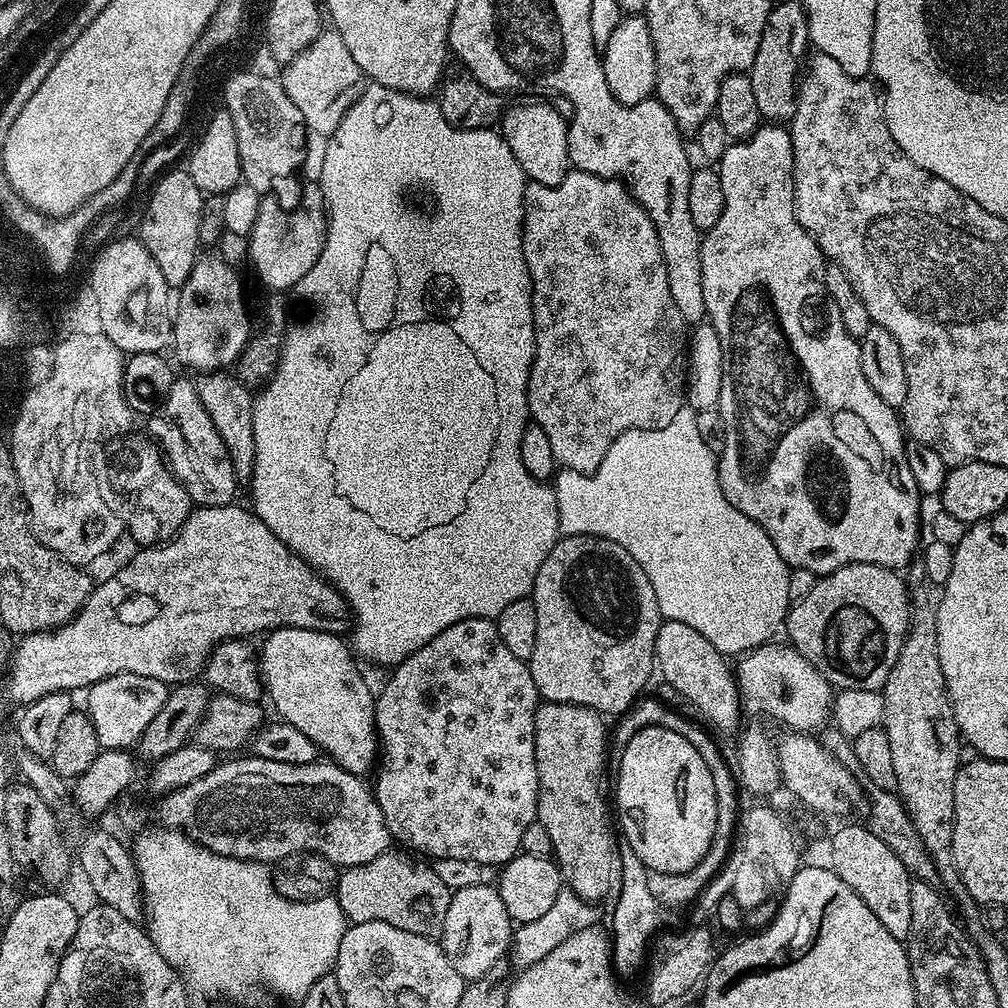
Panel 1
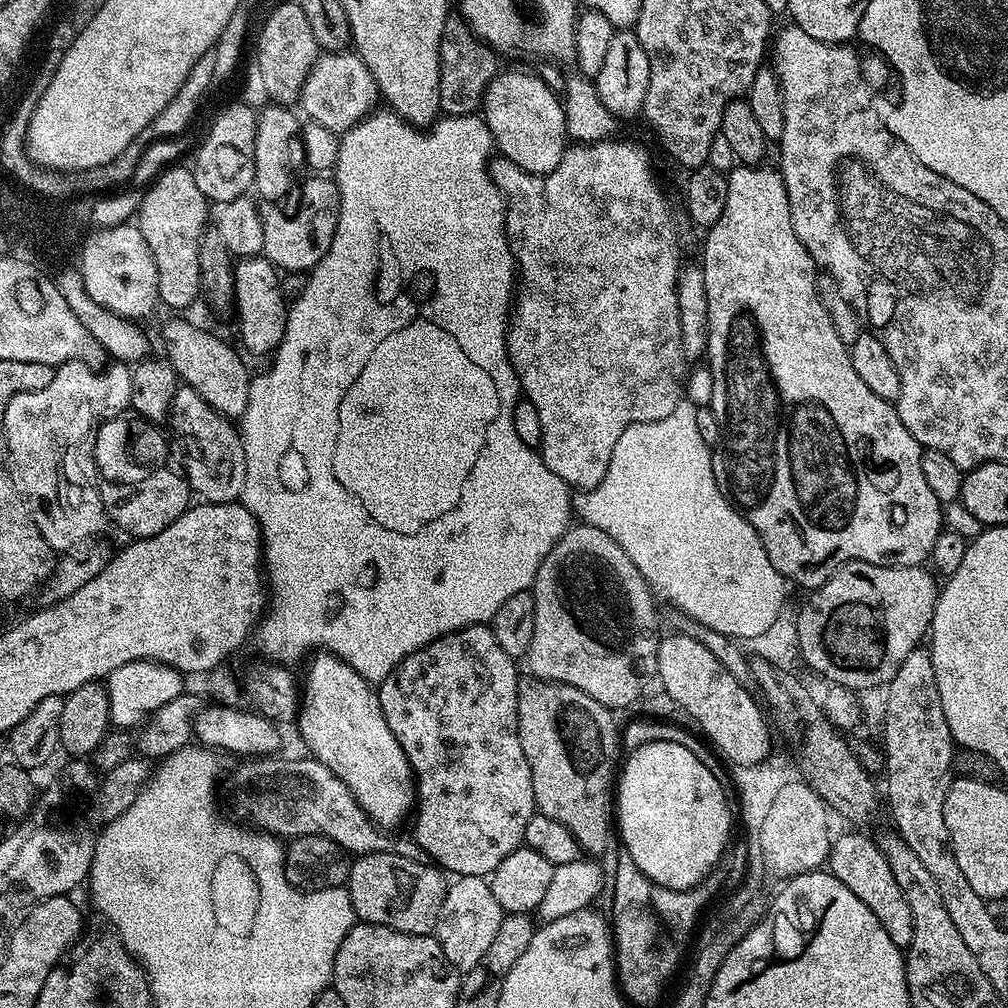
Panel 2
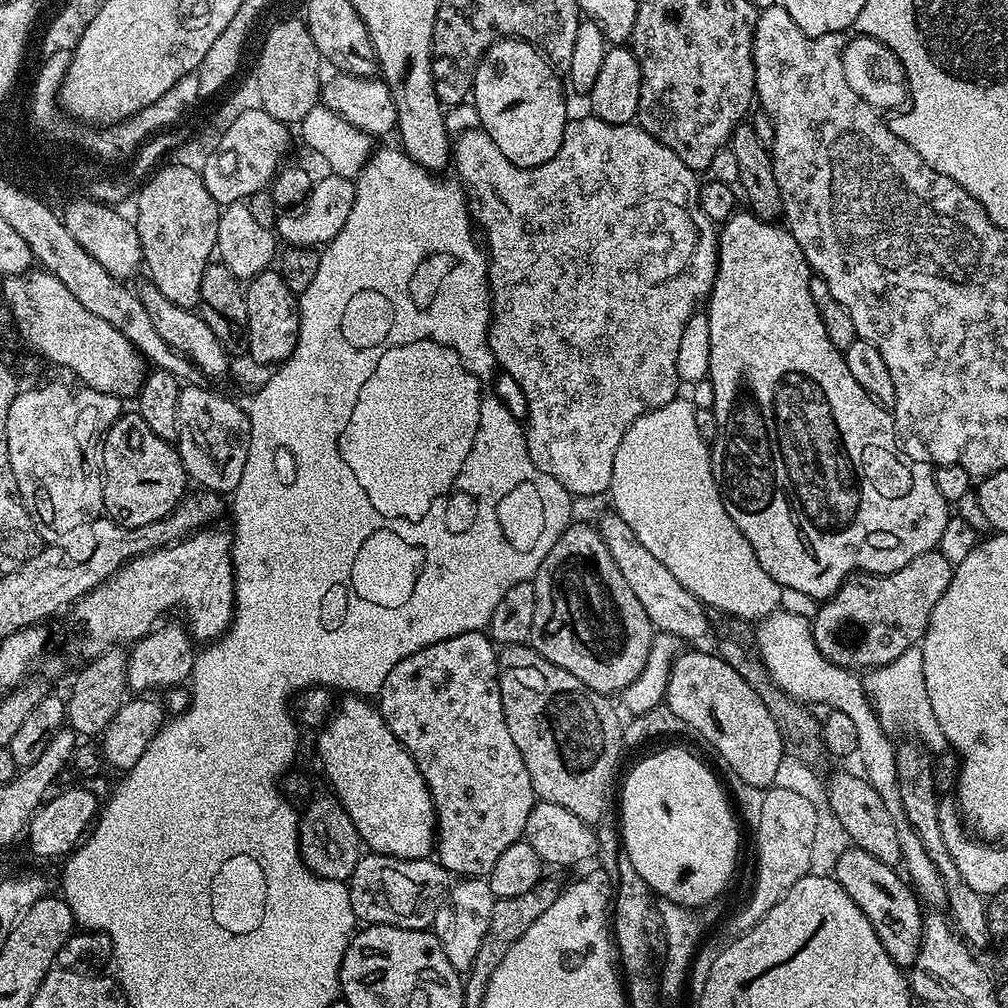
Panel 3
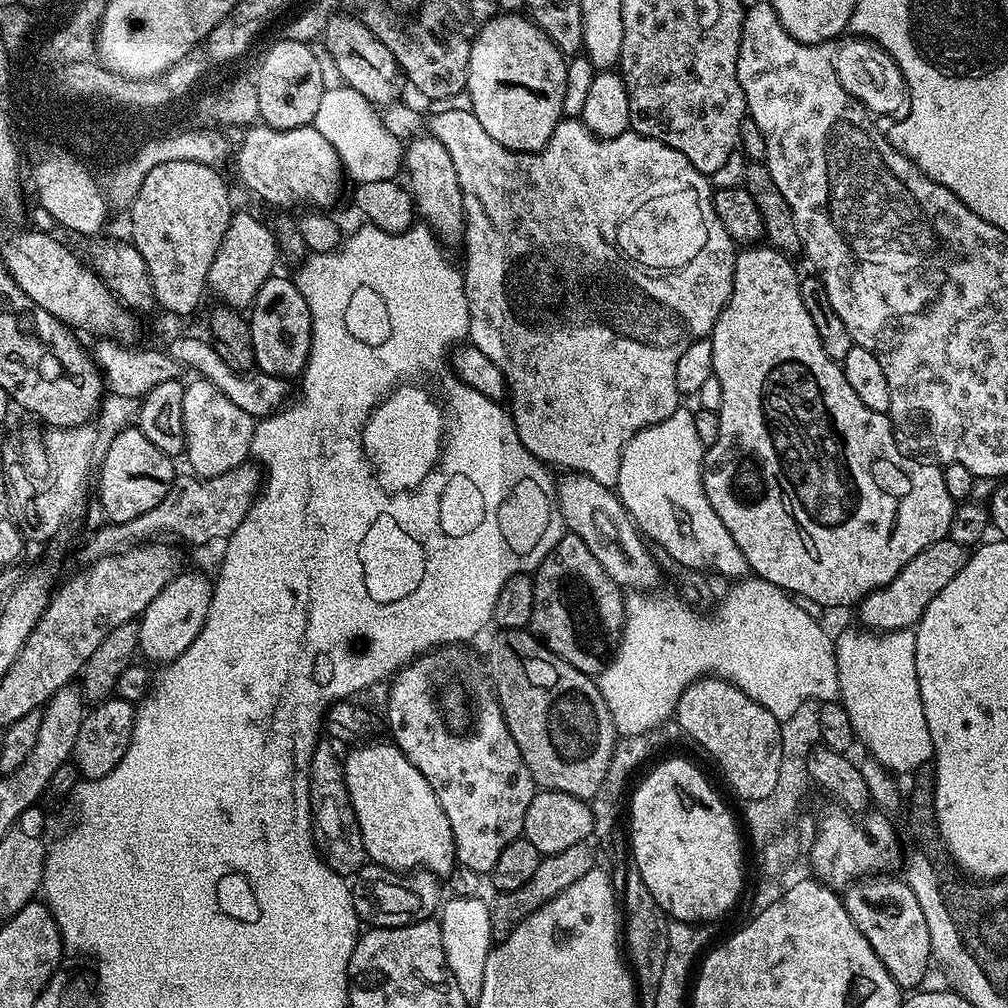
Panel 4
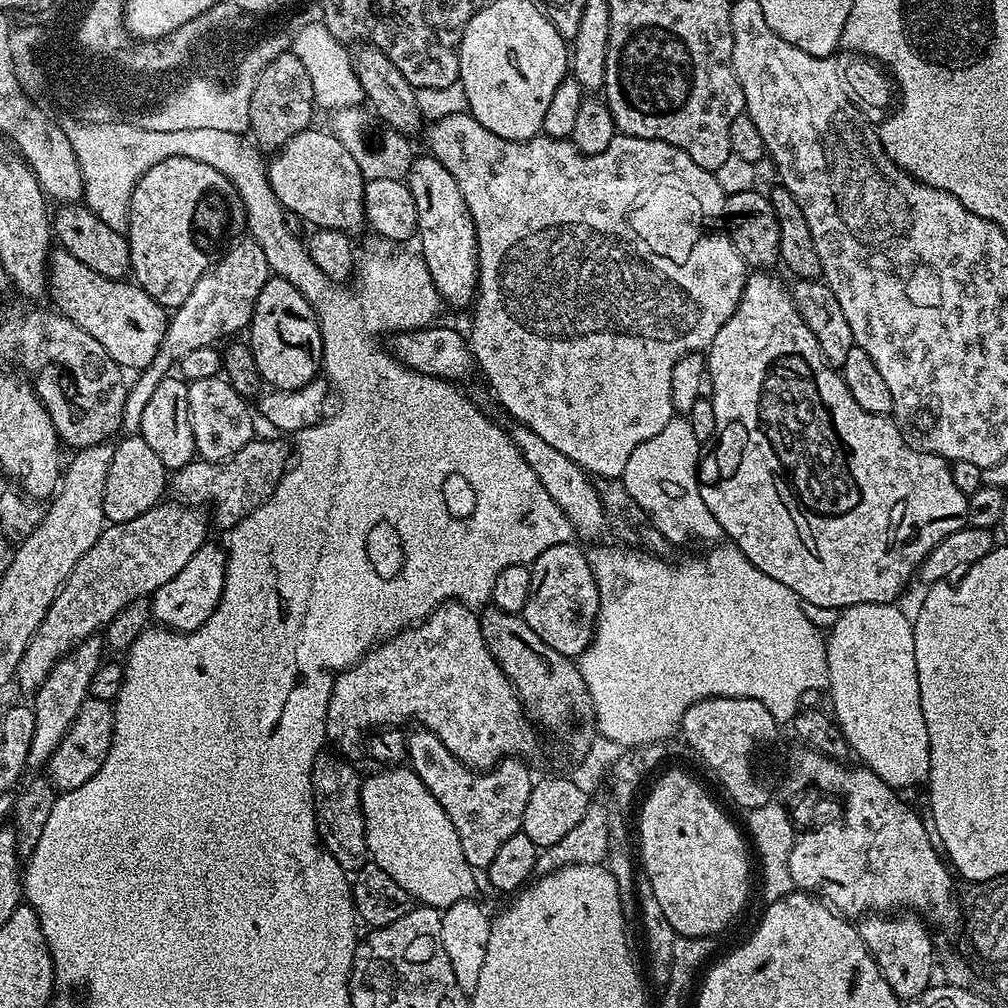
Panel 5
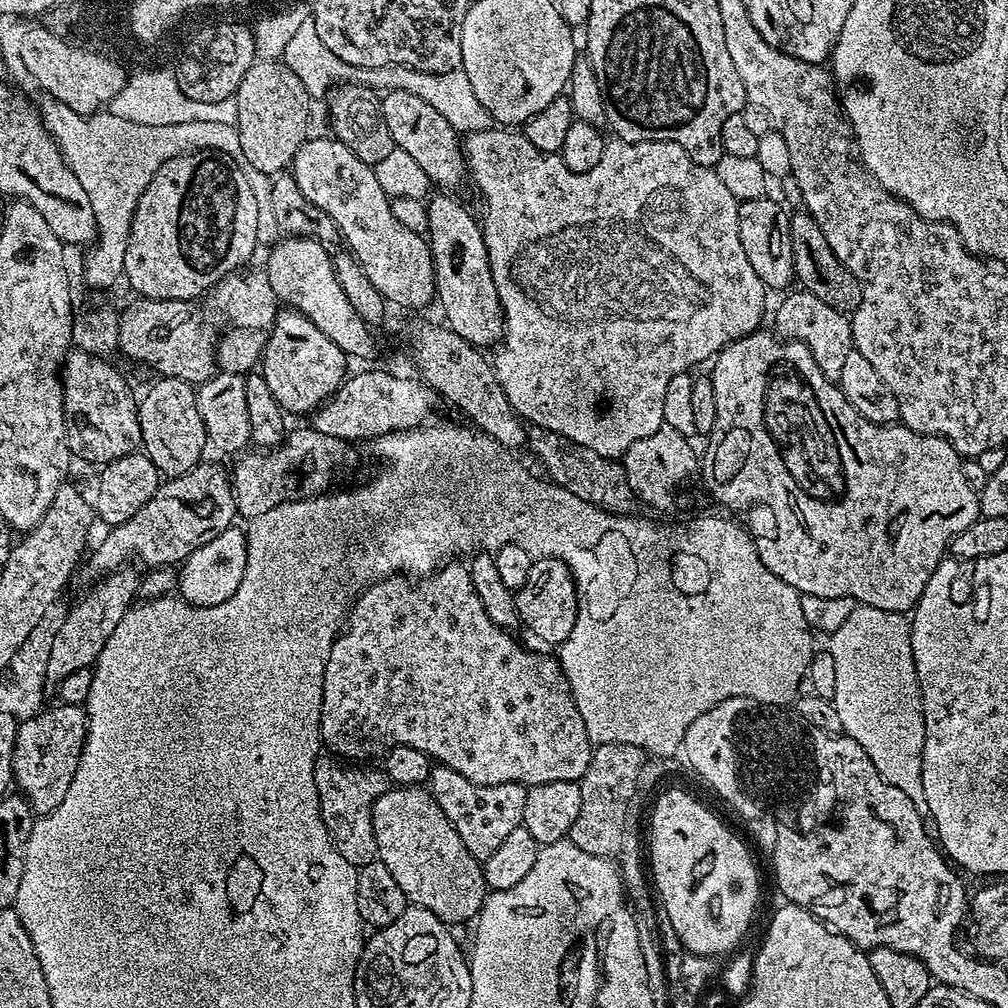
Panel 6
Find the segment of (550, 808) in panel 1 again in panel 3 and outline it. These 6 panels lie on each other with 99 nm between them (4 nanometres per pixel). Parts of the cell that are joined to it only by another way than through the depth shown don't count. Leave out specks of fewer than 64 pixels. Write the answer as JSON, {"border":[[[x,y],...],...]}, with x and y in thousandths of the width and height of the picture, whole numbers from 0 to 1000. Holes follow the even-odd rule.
{"border":[[[505,639],[497,642],[494,647],[494,658],[496,660],[498,708],[502,712],[502,724],[506,724],[506,732],[510,732],[510,740],[514,740],[514,748],[518,748],[518,756],[522,756],[522,768],[526,768],[526,780],[530,784],[533,795],[550,796],[550,800],[558,800],[560,803],[565,804],[565,808],[573,808],[573,812],[577,812],[577,815],[588,819],[594,818],[593,815],[602,808],[603,801],[606,798],[608,801],[609,783],[613,778],[611,765],[615,762],[615,745],[619,746],[621,742],[618,736],[617,711],[615,712],[611,707],[610,700],[603,695],[606,693],[598,687],[585,685],[585,681],[573,677],[573,673],[569,673],[569,669],[565,669],[565,665],[558,665],[558,661],[550,661],[550,657],[538,653],[538,649],[534,649],[524,639]]]}

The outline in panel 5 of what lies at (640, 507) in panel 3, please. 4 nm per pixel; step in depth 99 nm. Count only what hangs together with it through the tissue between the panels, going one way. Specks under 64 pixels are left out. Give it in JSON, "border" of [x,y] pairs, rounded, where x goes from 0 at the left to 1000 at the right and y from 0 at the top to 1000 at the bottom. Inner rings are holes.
{"border":[[[671,411],[657,423],[654,431],[634,440],[629,450],[625,450],[625,458],[621,458],[617,475],[621,486],[625,486],[625,494],[637,502],[640,513],[669,542],[682,536],[710,538],[716,532],[708,510],[704,510],[700,498],[696,498],[694,479],[690,477],[695,451],[696,438],[688,435],[685,417]]]}

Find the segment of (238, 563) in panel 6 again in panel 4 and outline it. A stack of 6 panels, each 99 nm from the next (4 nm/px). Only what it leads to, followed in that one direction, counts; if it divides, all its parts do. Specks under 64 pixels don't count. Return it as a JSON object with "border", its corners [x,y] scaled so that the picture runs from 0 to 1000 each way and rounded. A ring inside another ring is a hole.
{"border":[[[183,565],[176,569],[163,582],[161,589],[157,589],[157,593],[153,593],[153,597],[149,597],[149,601],[145,601],[143,610],[138,612],[138,650],[144,651],[142,654],[147,657],[150,657],[149,655],[159,655],[158,657],[176,655],[188,641],[188,637],[192,637],[192,633],[196,633],[196,629],[204,617],[211,582],[211,576],[207,572],[205,575],[198,567]]]}

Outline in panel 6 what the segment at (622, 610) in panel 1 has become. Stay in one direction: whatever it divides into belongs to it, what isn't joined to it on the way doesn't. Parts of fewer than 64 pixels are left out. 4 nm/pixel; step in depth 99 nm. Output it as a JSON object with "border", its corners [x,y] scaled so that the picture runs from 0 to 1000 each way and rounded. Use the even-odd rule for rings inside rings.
{"border":[[[529,555],[526,570],[522,577],[518,577],[516,583],[511,584],[510,590],[517,620],[521,624],[524,622],[538,638],[549,641],[561,639],[565,633],[565,625],[572,623],[576,606],[573,601],[571,578],[559,556]]]}

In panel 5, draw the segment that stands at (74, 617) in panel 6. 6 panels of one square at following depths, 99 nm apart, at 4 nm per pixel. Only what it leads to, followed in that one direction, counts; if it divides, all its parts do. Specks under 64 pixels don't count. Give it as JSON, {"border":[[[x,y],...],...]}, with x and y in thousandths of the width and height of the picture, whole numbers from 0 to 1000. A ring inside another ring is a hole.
{"border":[[[98,630],[81,636],[76,643],[66,647],[52,662],[46,677],[42,677],[42,681],[36,684],[34,688],[36,695],[31,695],[30,698],[36,719],[34,720],[34,732],[28,749],[29,759],[47,759],[48,754],[54,748],[54,744],[58,744],[58,736],[62,736],[62,732],[65,732],[73,712],[77,712],[77,704],[81,704],[84,694],[88,693],[88,683],[101,658],[99,650],[102,647],[105,647],[105,639]]]}

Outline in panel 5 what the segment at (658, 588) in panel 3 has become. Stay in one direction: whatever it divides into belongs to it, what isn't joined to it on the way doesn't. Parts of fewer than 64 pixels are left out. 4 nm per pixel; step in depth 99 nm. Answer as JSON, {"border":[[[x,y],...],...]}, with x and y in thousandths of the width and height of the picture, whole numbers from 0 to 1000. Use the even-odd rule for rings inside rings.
{"border":[[[509,422],[505,433],[521,454],[525,467],[532,470],[539,485],[554,499],[555,504],[562,510],[573,532],[591,534],[602,523],[599,503],[591,481],[578,464],[565,454],[562,454],[556,446],[551,446],[544,438],[539,438],[531,429],[520,422]]]}

